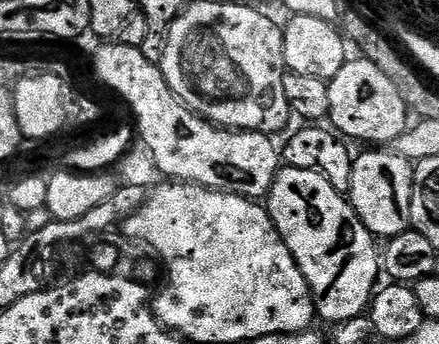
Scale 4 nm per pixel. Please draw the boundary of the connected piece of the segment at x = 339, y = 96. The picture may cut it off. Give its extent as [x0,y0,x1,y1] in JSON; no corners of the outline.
[328,58,408,146]

